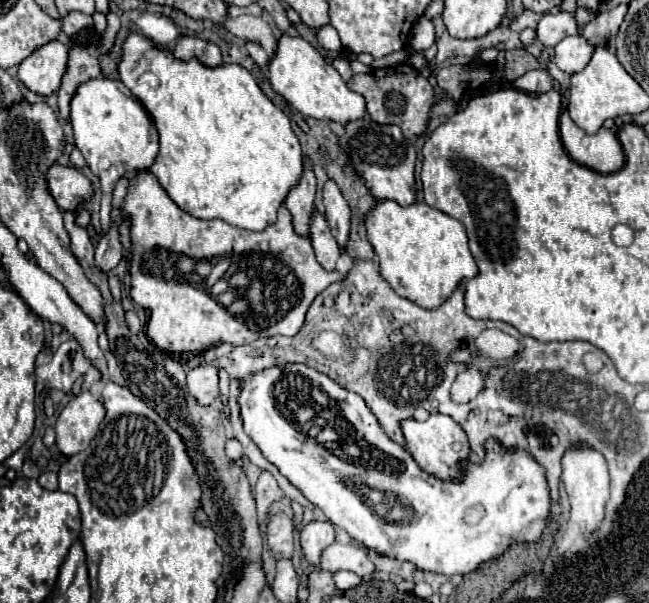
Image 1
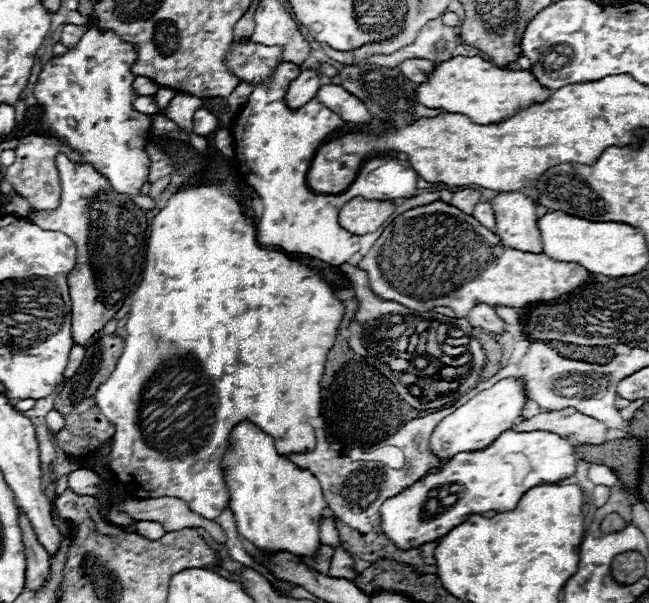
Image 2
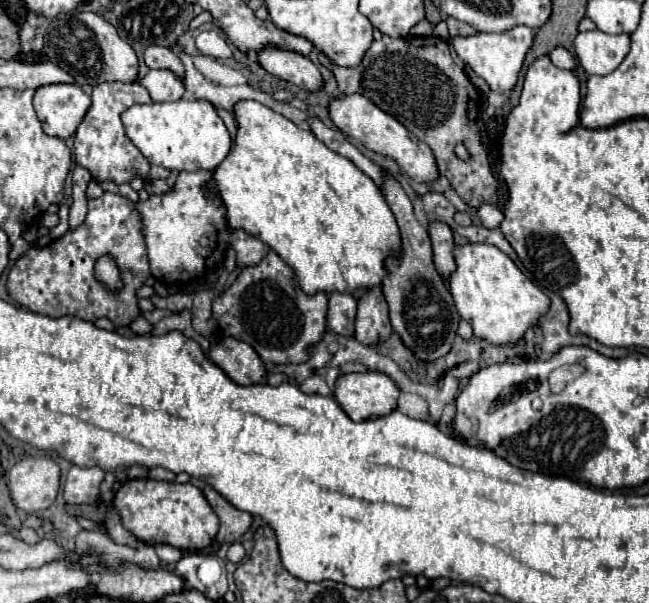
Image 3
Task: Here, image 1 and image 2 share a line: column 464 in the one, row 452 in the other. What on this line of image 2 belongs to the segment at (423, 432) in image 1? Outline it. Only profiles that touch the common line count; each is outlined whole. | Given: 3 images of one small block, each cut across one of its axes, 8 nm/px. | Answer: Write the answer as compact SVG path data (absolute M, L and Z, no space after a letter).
M504 378L496 382L492 388L482 390L464 406L454 410L434 428L432 438L430 438L432 452L440 456L442 460L448 460L458 452L474 452L474 450L486 448L488 444L492 444L492 440L500 436L500 432L508 430L514 424L514 420L522 414L526 400L528 400L526 390L518 378Z

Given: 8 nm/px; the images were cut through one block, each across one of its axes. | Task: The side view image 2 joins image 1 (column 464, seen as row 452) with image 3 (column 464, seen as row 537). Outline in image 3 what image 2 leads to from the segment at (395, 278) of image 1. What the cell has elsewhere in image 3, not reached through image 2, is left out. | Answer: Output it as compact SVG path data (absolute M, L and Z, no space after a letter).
M456 244L456 270L450 274L450 294L458 314L470 322L474 336L492 344L516 344L524 332L546 314L550 300L536 288L522 270L496 246L490 244Z

